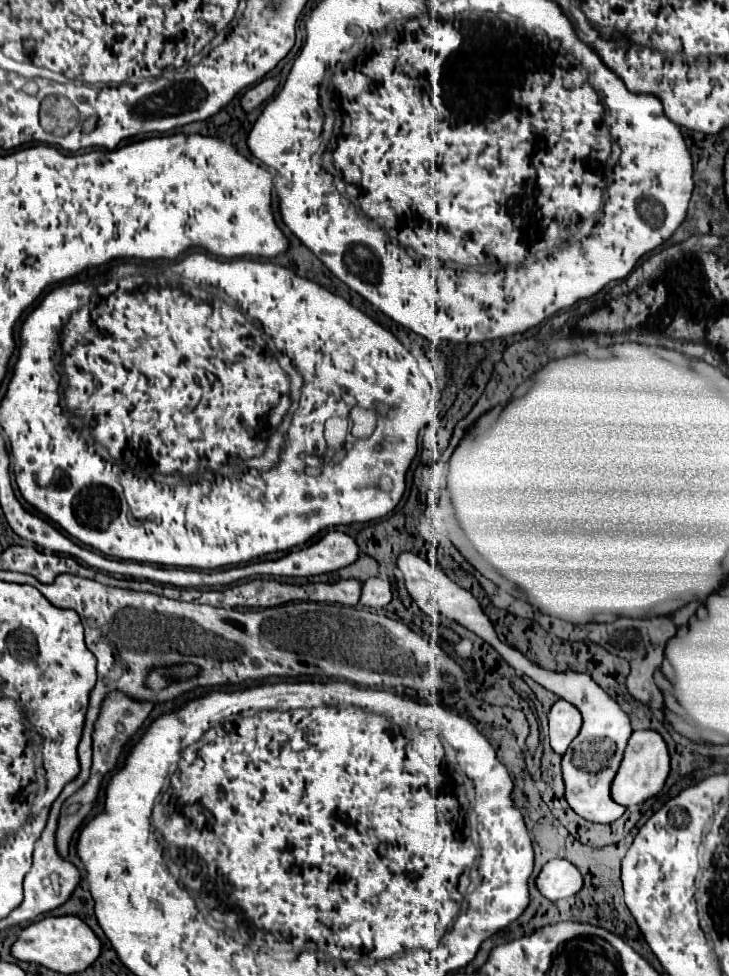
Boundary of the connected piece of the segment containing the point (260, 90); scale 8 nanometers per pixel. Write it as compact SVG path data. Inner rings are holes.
M264 78L262 82L258 82L258 84L252 86L250 90L246 90L246 94L242 96L242 108L244 108L246 112L254 110L256 106L260 106L264 100L268 100L268 98L274 94L276 86L278 86L276 78Z

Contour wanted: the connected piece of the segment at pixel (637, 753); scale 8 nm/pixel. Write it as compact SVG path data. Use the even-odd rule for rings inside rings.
M638 730L628 740L622 766L612 782L612 798L626 808L638 806L640 802L656 796L664 788L668 772L670 772L670 756L664 738L656 730Z

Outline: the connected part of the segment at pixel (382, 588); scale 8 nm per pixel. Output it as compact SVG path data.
M369 578L363 582L362 598L360 598L362 606L384 608L388 606L390 600L392 600L392 586L388 580Z

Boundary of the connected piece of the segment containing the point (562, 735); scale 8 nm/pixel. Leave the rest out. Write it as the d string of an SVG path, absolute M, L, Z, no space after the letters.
M558 700L552 706L548 720L550 720L550 746L554 748L554 752L562 754L566 752L570 742L578 736L582 726L582 716L578 708L574 708L574 704Z

